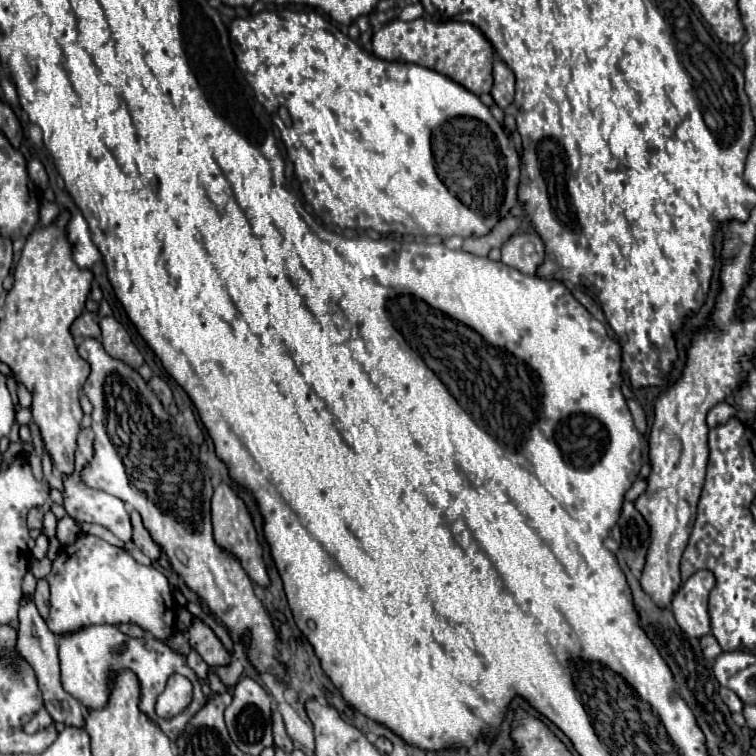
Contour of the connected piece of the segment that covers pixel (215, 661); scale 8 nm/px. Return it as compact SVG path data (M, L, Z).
M200 619L192 621L188 635L190 635L192 649L200 653L200 657L208 663L208 667L230 665L230 653L224 649L220 639L214 635L214 631L208 625L204 625Z

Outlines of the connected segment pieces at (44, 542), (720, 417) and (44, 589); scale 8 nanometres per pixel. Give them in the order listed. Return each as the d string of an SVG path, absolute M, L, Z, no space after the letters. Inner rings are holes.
M41 532L39 537L35 540L35 547L31 551L31 557L36 560L41 560L46 557L48 546L49 546L49 539L46 535Z
M718 403L716 407L712 407L712 409L708 411L706 425L708 425L710 429L712 429L712 427L718 427L718 425L726 423L734 413L736 413L736 409L734 409L732 405L728 405L728 403Z
M40 579L36 585L34 603L36 603L40 615L48 615L48 583L46 583L46 579Z

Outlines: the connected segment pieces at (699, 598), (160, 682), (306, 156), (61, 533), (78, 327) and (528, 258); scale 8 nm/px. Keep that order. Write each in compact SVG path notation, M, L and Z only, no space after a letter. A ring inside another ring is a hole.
M706 569L694 573L682 589L674 595L672 613L690 637L704 637L710 633L710 615L708 615L708 593L714 587L714 575Z
M88 625L82 627L74 633L64 633L58 637L58 649L60 649L60 667L62 667L62 685L64 689L76 697L80 703L84 703L88 709L98 709L106 705L108 693L110 693L110 679L112 679L112 671L116 669L132 669L138 675L140 681L140 709L154 721L160 725L160 729L172 739L176 741L178 733L184 729L184 725L188 723L188 719L202 707L204 703L204 695L200 689L200 683L196 679L196 673L186 665L186 657L174 653L164 641L156 639L154 635L146 633L140 639L128 637L124 635L118 627L114 625ZM180 673L186 679L190 679L194 691L192 691L192 703L186 707L186 711L182 711L180 715L172 717L172 719L158 719L154 705L156 705L156 697L162 693L166 681L170 675Z
M262 11L258 15L246 17L246 19L234 19L230 23L230 41L232 41L232 51L236 57L236 65L246 77L246 81L252 85L254 95L258 103L266 111L278 111L280 105L284 105L290 113L292 125L286 127L284 123L278 125L282 133L282 141L286 145L288 159L294 165L294 175L300 181L302 193L306 201L312 205L314 213L326 223L326 225L336 225L336 227L348 227L348 229L374 229L378 233L400 233L400 235L436 235L436 237L470 237L470 235L486 235L500 217L506 217L508 211L517 203L517 192L520 182L520 165L518 165L518 153L516 149L508 147L508 137L504 129L498 125L498 121L492 117L490 109L468 89L458 85L456 81L420 67L412 63L388 63L378 57L370 57L364 53L348 35L340 33L330 21L326 21L318 13L296 13L296 11Z
M64 515L64 517L58 521L56 537L60 539L62 545L70 545L70 543L74 543L76 537L78 537L78 533L80 533L80 527L78 527L78 523L76 523L72 517Z
M84 311L72 325L72 333L76 339L84 339L84 337L94 337L100 339L100 327L98 327L98 315Z
M534 231L512 235L500 247L500 251L502 251L502 263L526 275L534 275L536 267L544 261L544 243Z

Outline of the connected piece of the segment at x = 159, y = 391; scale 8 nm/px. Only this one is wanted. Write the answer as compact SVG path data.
M156 375L150 379L150 387L158 395L158 399L162 401L162 405L168 409L170 403L172 403L172 391L170 391L170 387L160 377L156 377Z

